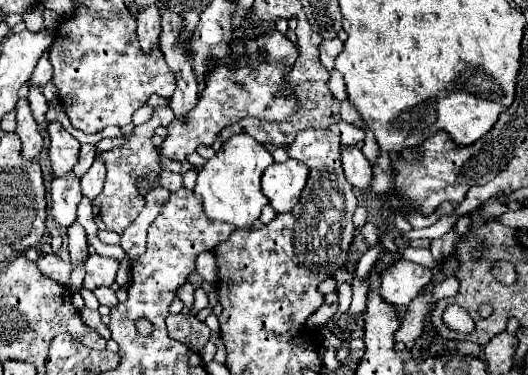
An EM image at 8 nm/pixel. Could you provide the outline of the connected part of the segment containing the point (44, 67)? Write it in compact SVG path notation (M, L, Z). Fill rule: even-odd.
M46 51L46 54L38 60L36 70L34 70L32 78L28 80L28 86L30 86L30 88L34 88L34 86L44 86L44 84L48 84L50 76L52 76L52 66L50 66L49 61L49 51Z

